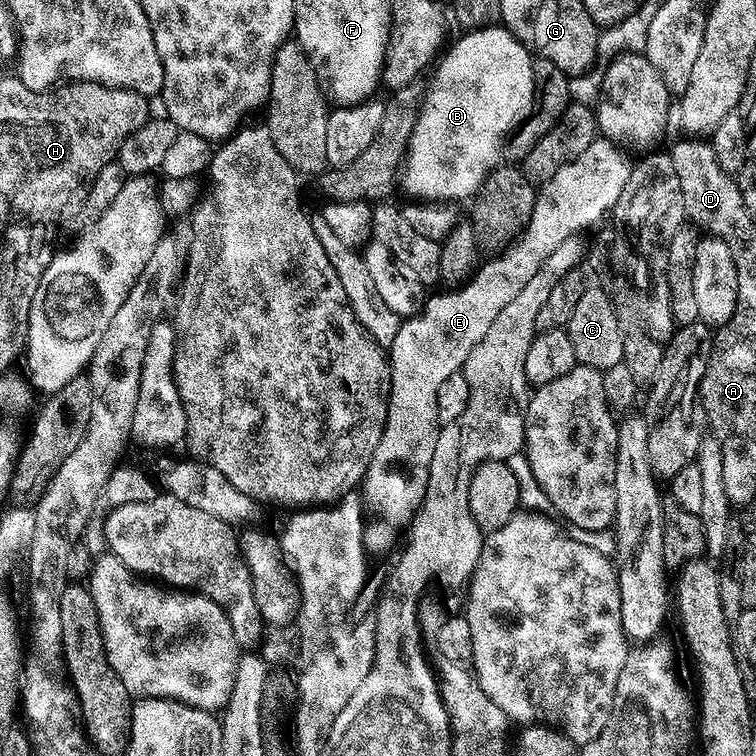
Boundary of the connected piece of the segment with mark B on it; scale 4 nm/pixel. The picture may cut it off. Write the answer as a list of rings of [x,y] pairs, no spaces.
[[[493,26],[463,33],[464,37],[439,57],[428,93],[415,113],[406,155],[402,160],[402,182],[410,197],[420,202],[461,202],[475,197],[489,172],[502,160],[504,137],[518,117],[527,112],[534,98],[533,53],[507,28]]]

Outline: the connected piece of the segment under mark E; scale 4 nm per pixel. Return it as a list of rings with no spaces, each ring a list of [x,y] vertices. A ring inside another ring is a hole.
[[[597,138],[594,142],[590,142],[590,146],[586,146],[586,150],[582,150],[582,154],[578,154],[578,158],[574,158],[569,164],[562,166],[558,170],[558,174],[554,174],[554,178],[550,178],[545,184],[539,185],[536,193],[536,201],[534,202],[534,210],[530,214],[530,222],[525,226],[523,232],[517,236],[516,242],[511,248],[504,249],[504,251],[499,253],[495,258],[485,259],[480,267],[476,269],[476,273],[474,273],[471,280],[469,280],[467,284],[464,284],[463,287],[444,290],[444,293],[442,293],[441,296],[432,297],[431,295],[425,301],[424,309],[420,312],[419,316],[409,316],[403,323],[401,323],[398,334],[394,334],[394,342],[390,345],[390,359],[392,361],[392,392],[388,396],[388,421],[384,427],[382,442],[378,442],[378,450],[374,450],[374,458],[368,467],[372,472],[372,480],[384,480],[384,484],[372,484],[372,488],[380,488],[380,492],[384,492],[384,496],[392,496],[392,508],[399,508],[400,513],[409,512],[408,508],[416,510],[421,502],[421,496],[425,489],[425,477],[428,474],[428,463],[431,460],[431,455],[434,454],[438,429],[441,427],[441,422],[438,418],[436,395],[442,386],[442,382],[446,382],[446,378],[450,378],[450,374],[454,374],[463,369],[464,363],[467,360],[467,355],[470,354],[472,348],[478,344],[483,335],[486,334],[486,330],[490,329],[490,324],[494,322],[496,315],[501,312],[502,308],[505,307],[528,282],[530,282],[534,277],[534,274],[538,272],[540,264],[546,262],[546,253],[554,251],[559,244],[573,234],[587,229],[588,227],[585,223],[585,217],[596,217],[596,212],[600,212],[600,208],[606,209],[607,213],[613,211],[615,204],[624,192],[624,187],[627,186],[628,180],[632,179],[634,175],[633,165],[628,165],[626,159],[628,158],[621,152],[621,149],[610,143],[609,140]],[[408,474],[413,474],[413,481],[409,480]]]

